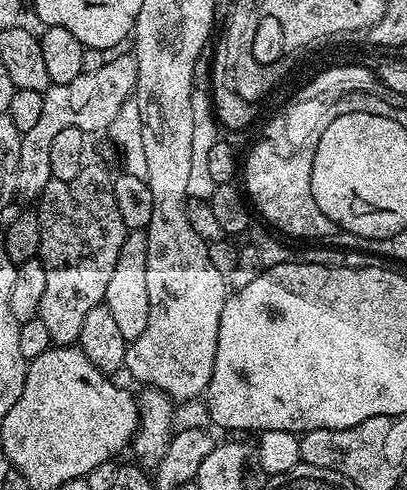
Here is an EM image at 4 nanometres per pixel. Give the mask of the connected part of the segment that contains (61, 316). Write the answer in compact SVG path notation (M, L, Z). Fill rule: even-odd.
M84 165L73 181L51 178L37 200L37 214L41 225L41 245L37 257L45 265L45 293L41 296L37 317L49 328L52 344L70 347L78 344L81 324L85 322L89 309L103 302L105 289L109 289L109 276L117 265L117 256L128 233L127 226L121 221L121 213L117 213L112 172L103 167Z

